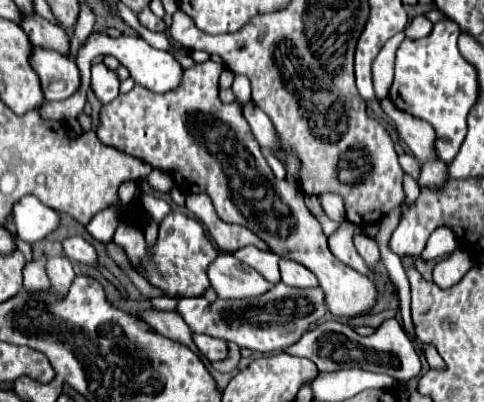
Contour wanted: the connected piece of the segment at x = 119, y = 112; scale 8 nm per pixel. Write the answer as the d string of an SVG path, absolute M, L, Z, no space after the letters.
M207 60L203 64L195 64L183 70L183 84L177 90L171 90L165 94L153 94L147 88L135 86L131 92L119 94L111 104L105 104L101 108L101 122L97 128L97 136L107 146L125 150L125 154L139 158L141 162L171 174L171 178L175 180L175 186L183 194L205 192L213 200L215 212L223 222L251 228L251 232L255 232L261 240L265 240L277 256L285 256L289 260L295 260L307 266L317 276L319 286L325 292L327 308L333 316L351 320L351 318L369 314L373 306L377 304L377 288L373 280L357 274L353 268L333 258L331 250L327 248L327 238L321 230L321 224L305 206L303 194L289 180L277 180L275 174L271 172L269 164L265 162L261 154L257 140L253 138L249 130L247 120L243 118L241 106L239 104L229 106L219 100L217 92L219 92L221 72L223 72L221 64Z

